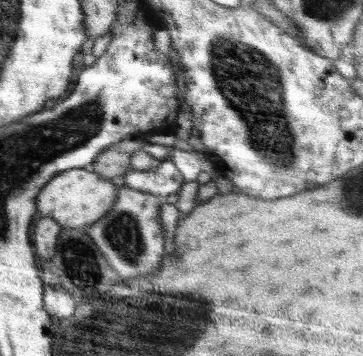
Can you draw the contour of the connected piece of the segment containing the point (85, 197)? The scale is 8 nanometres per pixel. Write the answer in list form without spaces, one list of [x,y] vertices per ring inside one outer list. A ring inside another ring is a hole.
[[[74,168],[54,176],[38,193],[36,209],[40,216],[52,216],[62,228],[79,228],[102,219],[118,199],[118,185],[88,168]]]

